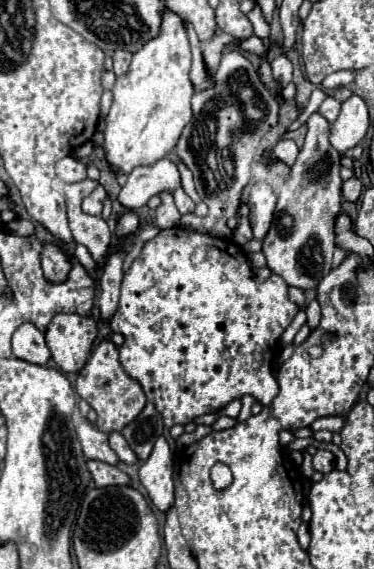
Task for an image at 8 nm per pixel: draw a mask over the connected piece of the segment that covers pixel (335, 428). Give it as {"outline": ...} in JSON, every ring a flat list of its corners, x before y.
{"outline":[[326,416,317,419,311,428,313,432,319,430,329,430,333,433,339,433,344,426,344,419,340,416]]}

